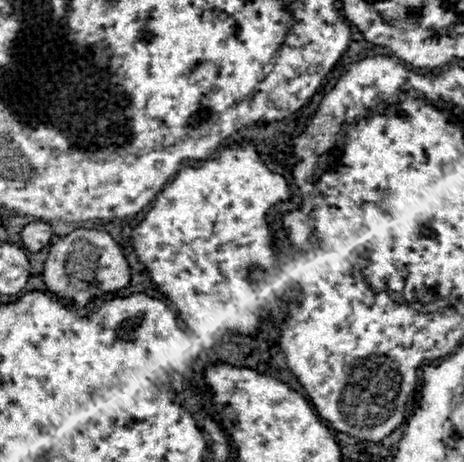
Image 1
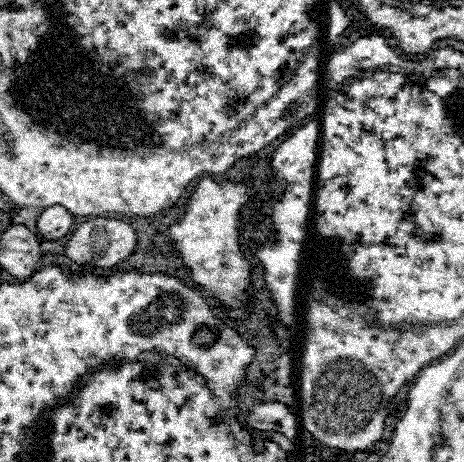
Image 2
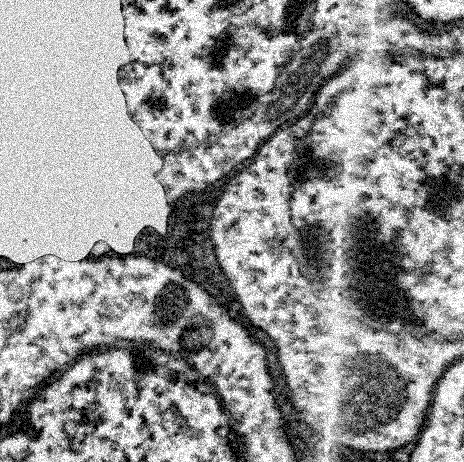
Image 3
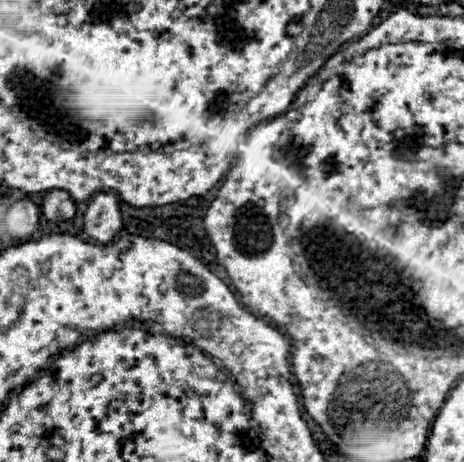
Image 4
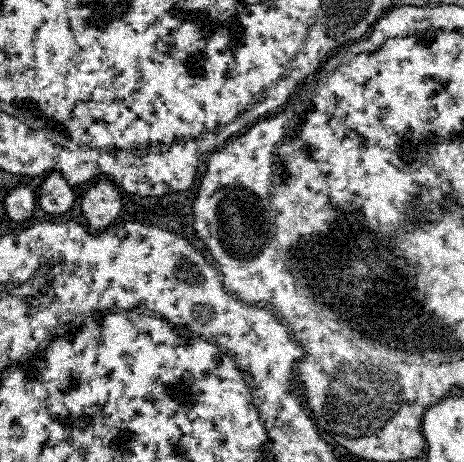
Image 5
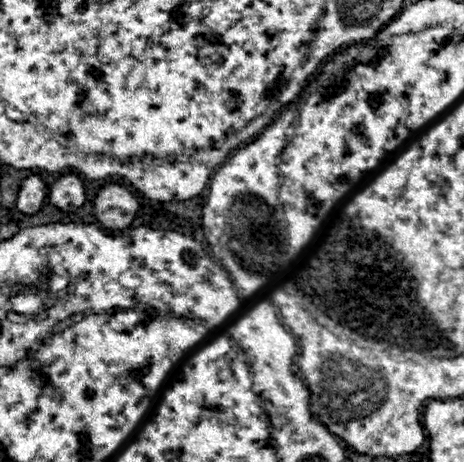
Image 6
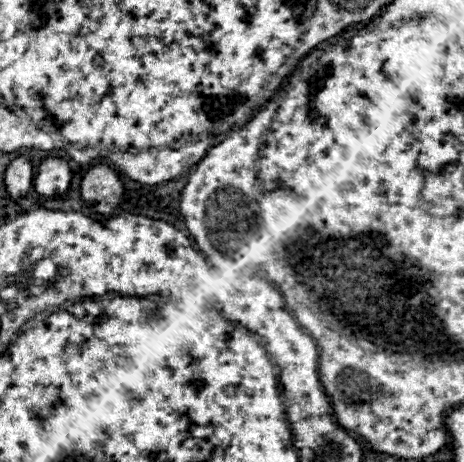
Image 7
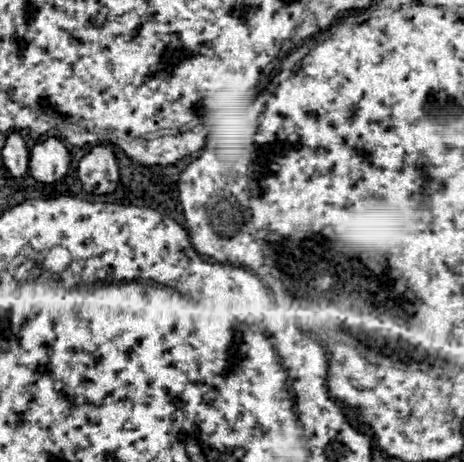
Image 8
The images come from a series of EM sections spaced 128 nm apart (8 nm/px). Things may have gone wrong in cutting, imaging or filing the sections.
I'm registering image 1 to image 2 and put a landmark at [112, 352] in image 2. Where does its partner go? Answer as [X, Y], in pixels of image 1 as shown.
[98, 356]

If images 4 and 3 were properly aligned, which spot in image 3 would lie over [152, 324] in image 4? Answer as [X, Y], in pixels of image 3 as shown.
[147, 327]

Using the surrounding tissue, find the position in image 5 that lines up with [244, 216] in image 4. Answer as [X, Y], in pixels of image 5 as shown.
[239, 213]

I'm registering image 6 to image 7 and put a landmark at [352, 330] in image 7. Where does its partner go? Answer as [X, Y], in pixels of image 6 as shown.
[334, 323]

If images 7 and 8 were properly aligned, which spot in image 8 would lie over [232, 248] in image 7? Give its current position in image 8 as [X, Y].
[226, 240]

